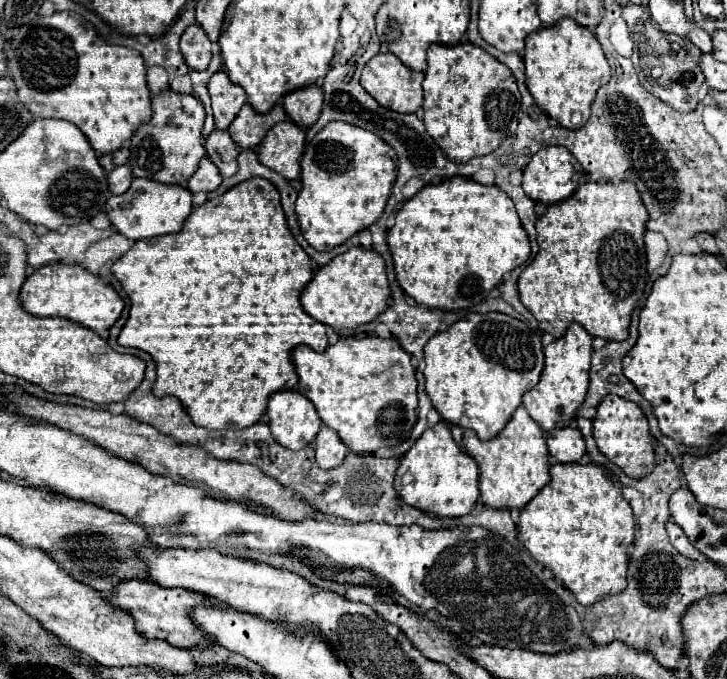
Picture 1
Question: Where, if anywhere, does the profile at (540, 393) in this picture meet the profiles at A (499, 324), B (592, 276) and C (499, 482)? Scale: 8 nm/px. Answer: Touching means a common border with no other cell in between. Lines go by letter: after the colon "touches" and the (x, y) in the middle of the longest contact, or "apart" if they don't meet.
A: touches (539, 377)
B: touches (580, 325)
C: touches (533, 418)

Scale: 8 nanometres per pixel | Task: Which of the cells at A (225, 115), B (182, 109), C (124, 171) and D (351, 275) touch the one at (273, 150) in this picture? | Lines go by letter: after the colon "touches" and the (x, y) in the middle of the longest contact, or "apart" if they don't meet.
A: apart
B: apart
C: apart
D: apart

